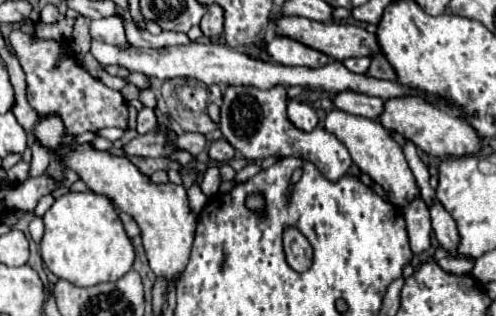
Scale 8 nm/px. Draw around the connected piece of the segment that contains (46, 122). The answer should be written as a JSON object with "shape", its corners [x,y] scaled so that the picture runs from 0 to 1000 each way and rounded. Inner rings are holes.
{"shape":[[[115,358],[75,370],[67,434],[79,446],[83,465],[107,484],[131,535],[151,541],[183,604],[216,617],[236,649],[236,661],[260,674],[276,699],[288,750],[288,782],[313,870],[329,870],[337,877],[337,889],[345,889],[369,864],[381,826],[381,794],[397,718],[397,680],[381,661],[373,592],[353,579],[308,579],[252,491],[196,478],[183,453],[151,459],[151,427],[139,427],[131,415],[131,396]]]}

